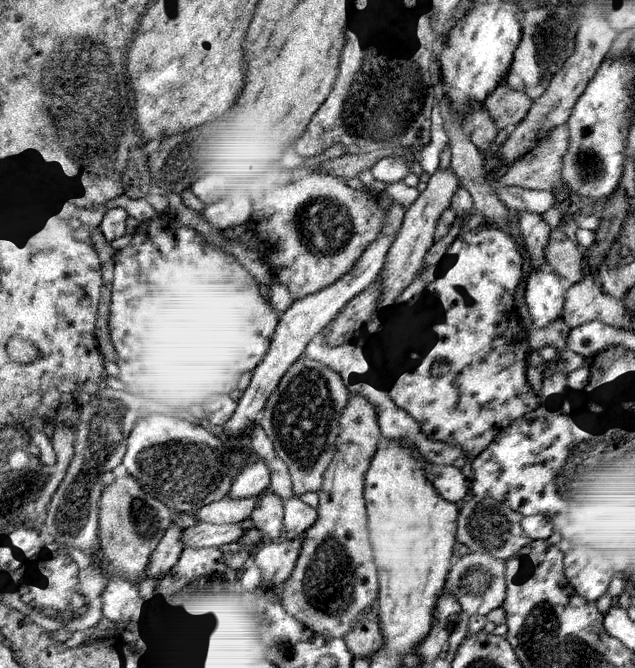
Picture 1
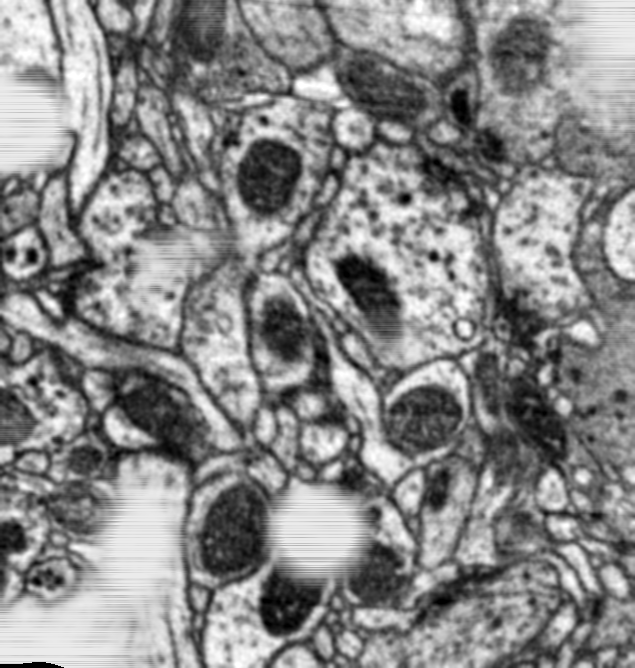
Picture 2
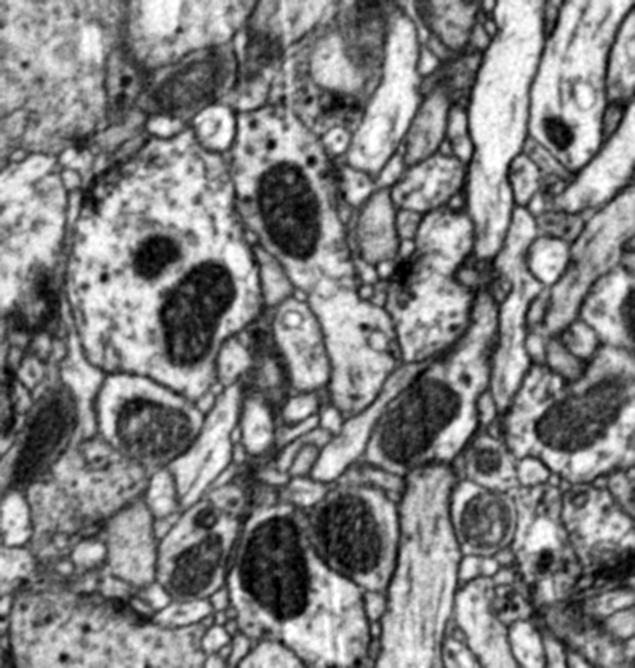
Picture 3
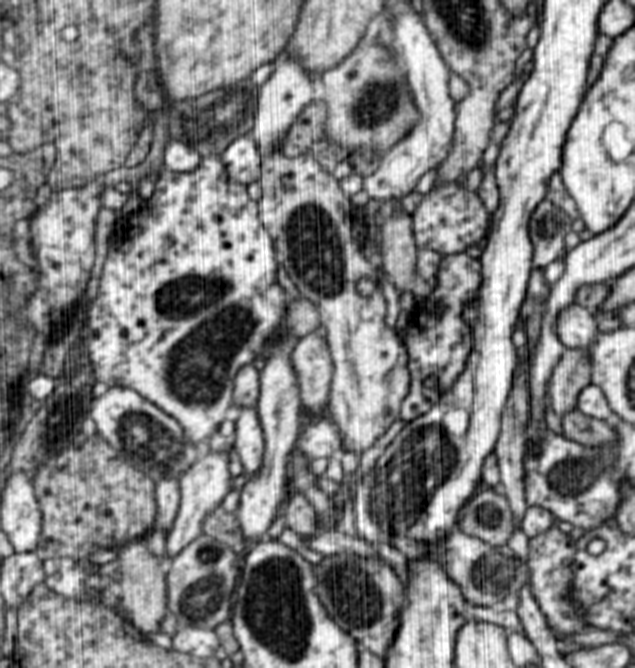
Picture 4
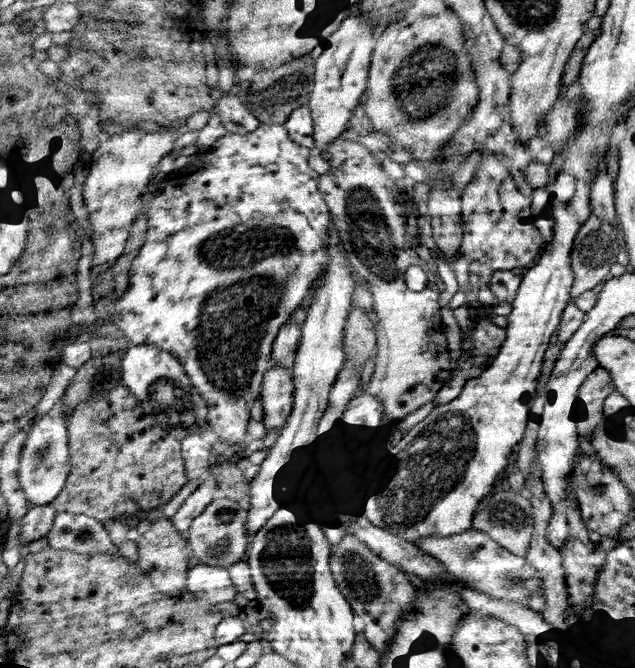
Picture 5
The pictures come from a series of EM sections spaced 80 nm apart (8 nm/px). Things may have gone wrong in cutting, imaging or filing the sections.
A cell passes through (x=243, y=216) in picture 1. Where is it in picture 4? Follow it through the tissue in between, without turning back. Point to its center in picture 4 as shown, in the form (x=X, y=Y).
(x=243, y=161)

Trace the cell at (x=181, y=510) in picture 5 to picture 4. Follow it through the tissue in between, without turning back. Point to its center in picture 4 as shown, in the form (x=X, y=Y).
(x=203, y=487)

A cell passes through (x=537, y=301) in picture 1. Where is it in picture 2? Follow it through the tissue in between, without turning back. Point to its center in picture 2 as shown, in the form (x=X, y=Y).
(x=22, y=255)

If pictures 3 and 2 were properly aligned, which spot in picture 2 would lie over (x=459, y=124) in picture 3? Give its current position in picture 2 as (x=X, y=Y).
(x=123, y=95)

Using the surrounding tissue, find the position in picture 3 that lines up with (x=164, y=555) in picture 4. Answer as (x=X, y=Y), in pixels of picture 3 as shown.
(x=157, y=528)

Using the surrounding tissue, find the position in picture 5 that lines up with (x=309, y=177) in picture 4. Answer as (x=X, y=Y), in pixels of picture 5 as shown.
(x=362, y=155)

